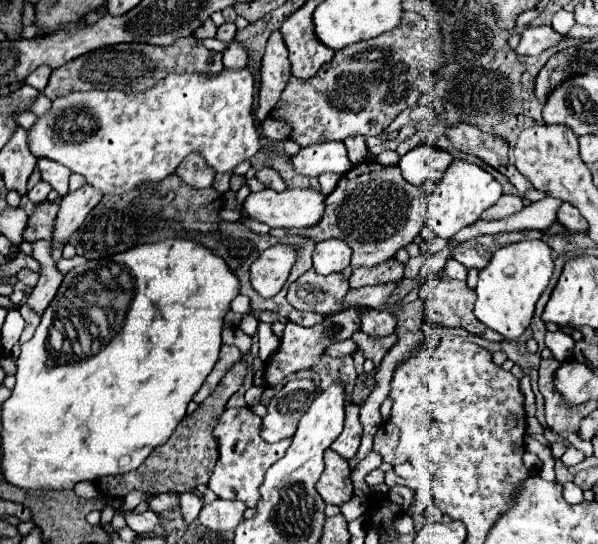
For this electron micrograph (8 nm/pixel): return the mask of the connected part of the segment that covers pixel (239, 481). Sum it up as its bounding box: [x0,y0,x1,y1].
[208,406,290,508]

